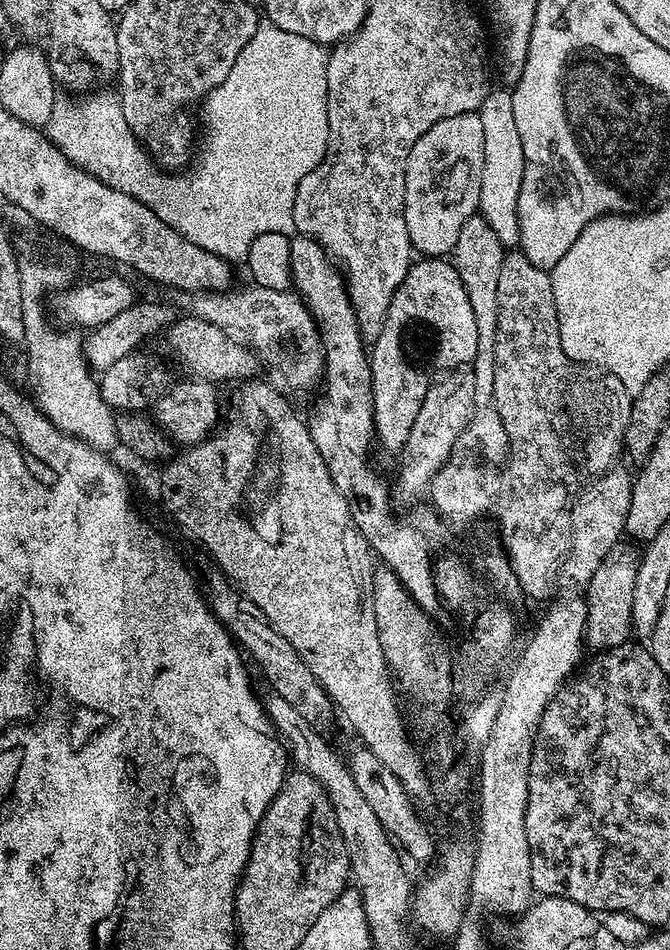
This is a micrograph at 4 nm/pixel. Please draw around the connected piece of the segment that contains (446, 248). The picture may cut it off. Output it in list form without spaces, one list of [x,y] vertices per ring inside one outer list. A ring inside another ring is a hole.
[[[467,112],[466,114],[458,114],[454,118],[442,118],[442,122],[438,122],[434,126],[430,126],[430,130],[426,130],[426,134],[422,134],[422,138],[418,138],[418,142],[414,142],[414,146],[410,150],[410,158],[406,158],[406,194],[404,195],[404,217],[406,218],[406,230],[410,234],[410,242],[413,249],[421,257],[424,258],[444,258],[451,253],[453,246],[458,242],[458,234],[462,234],[462,224],[466,222],[466,218],[477,215],[480,206],[480,187],[482,186],[482,166],[484,165],[484,151],[486,150],[486,142],[482,131],[482,118],[479,112]]]

